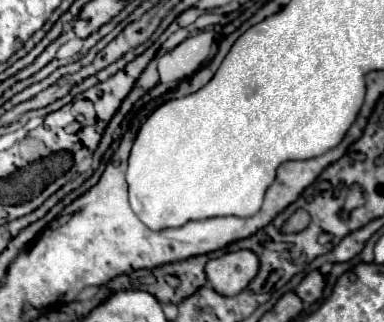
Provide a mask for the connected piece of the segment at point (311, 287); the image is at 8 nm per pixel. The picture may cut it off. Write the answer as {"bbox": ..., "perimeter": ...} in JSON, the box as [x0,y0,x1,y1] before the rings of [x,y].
{"bbox":[295,271,323,303],"perimeter":[[[311,271],[295,289],[303,303],[315,303],[323,291],[323,275],[319,271]]]}

